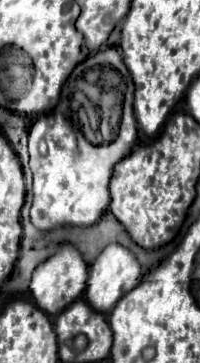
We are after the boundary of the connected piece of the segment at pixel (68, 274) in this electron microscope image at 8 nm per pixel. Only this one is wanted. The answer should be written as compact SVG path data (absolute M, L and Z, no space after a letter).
M64 243L64 245L58 247L56 255L52 255L48 261L44 261L42 265L38 265L36 271L34 271L34 275L32 275L30 293L32 293L34 305L38 309L42 309L46 315L56 317L70 303L74 303L76 299L82 297L82 293L86 289L86 279L88 279L88 265L84 263L82 255L78 253L78 249L74 249L72 245Z

